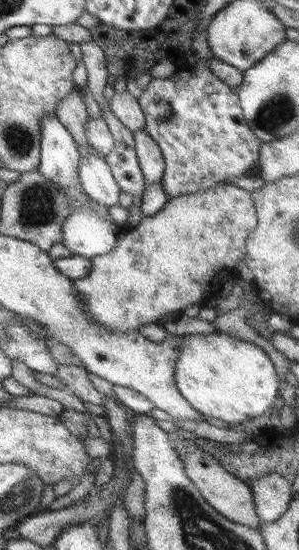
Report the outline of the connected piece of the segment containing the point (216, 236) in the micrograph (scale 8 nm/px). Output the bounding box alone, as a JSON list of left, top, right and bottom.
[73,183,258,334]

